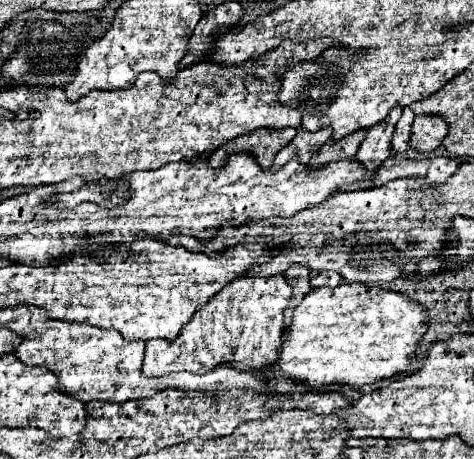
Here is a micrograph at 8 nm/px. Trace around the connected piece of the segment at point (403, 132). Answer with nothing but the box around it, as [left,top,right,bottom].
[392,107,414,153]

